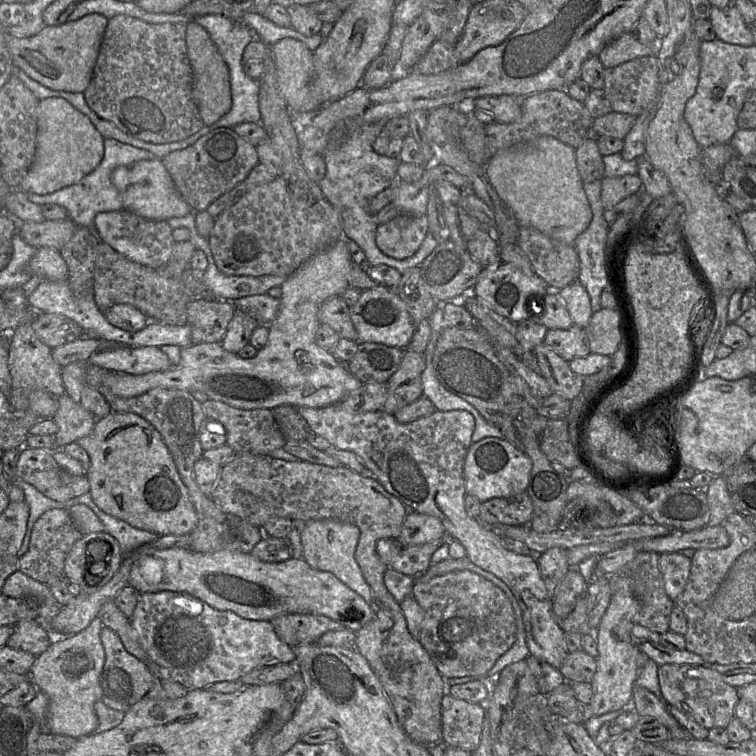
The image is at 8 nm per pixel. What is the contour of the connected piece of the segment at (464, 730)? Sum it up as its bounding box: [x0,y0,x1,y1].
[441,694,485,751]

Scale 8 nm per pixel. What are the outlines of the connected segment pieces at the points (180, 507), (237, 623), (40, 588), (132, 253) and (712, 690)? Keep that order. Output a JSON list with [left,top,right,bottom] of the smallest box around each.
[[76,411,198,537],[130,590,296,690],[2,570,61,628],[94,210,175,270],[658,664,739,729]]

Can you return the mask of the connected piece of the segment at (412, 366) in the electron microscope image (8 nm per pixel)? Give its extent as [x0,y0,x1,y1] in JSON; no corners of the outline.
[382,349,425,415]

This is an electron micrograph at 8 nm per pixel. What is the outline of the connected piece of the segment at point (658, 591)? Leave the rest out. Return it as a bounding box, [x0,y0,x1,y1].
[619,552,675,634]

